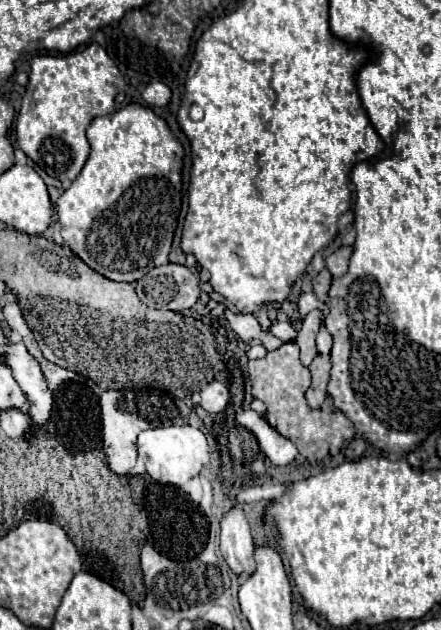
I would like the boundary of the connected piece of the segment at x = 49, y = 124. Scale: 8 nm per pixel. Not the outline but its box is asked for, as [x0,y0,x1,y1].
[17,44,125,182]

